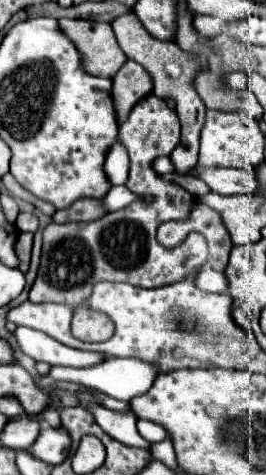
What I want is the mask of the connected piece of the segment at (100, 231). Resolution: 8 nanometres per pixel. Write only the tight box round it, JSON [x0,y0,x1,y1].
[31,95,209,341]

